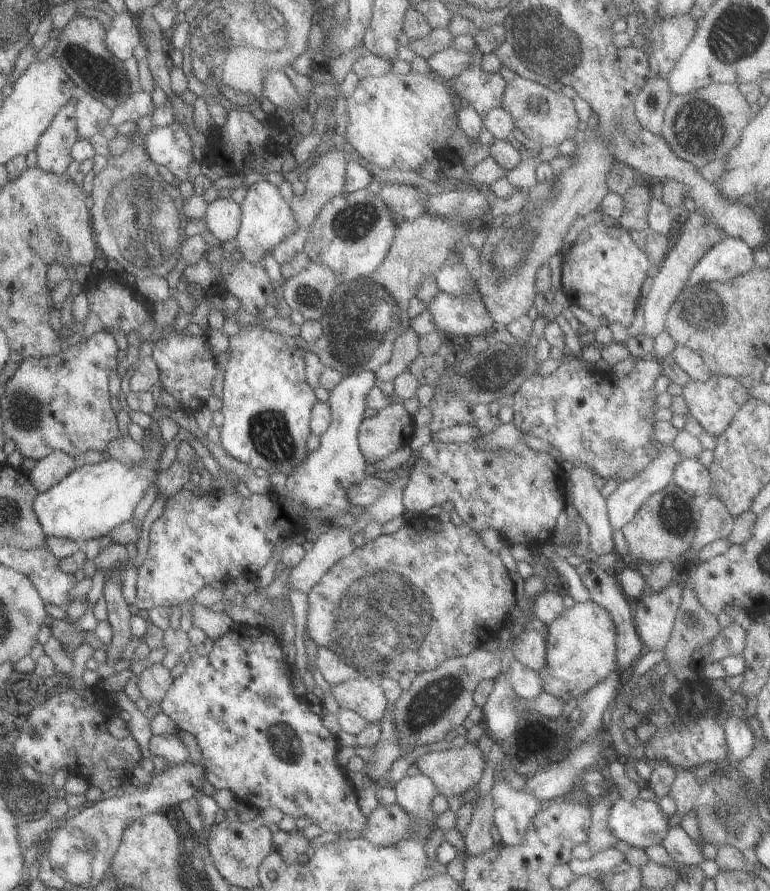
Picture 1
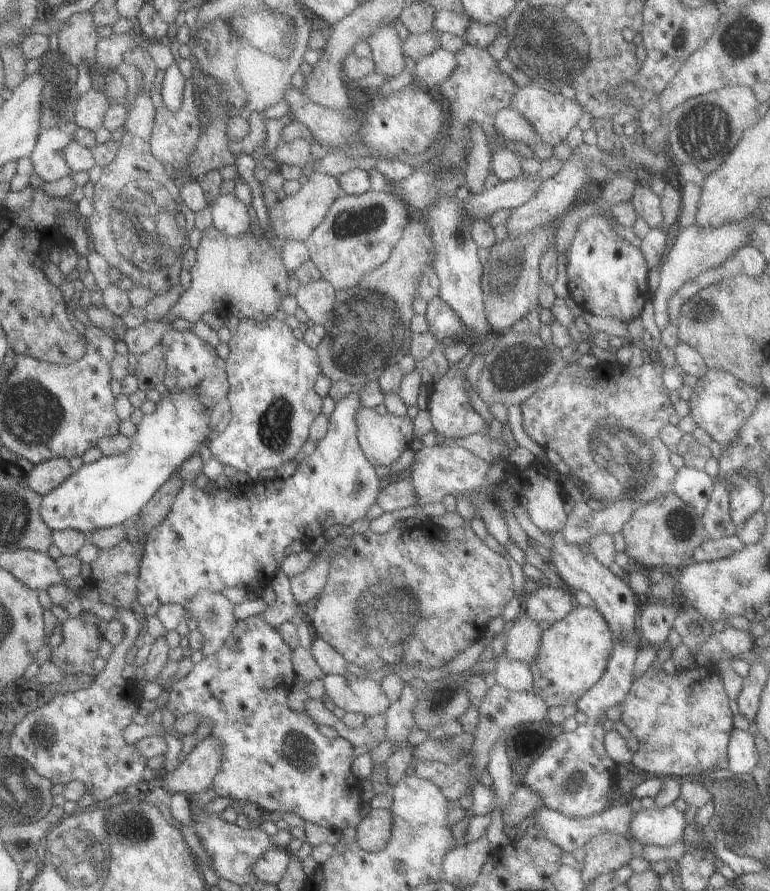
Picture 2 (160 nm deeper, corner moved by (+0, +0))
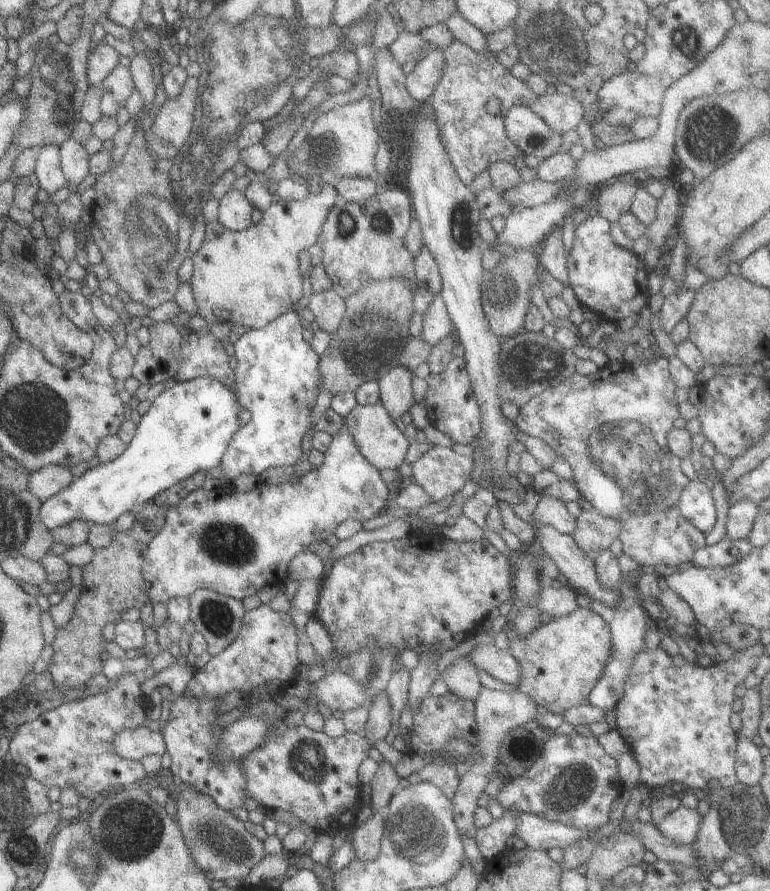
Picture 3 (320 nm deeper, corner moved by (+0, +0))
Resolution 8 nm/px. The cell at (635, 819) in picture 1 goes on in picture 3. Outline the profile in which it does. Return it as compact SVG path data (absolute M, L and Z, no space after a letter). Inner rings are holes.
M679 805L658 823L653 823L665 838L677 844L691 845L699 828L700 816L695 809Z

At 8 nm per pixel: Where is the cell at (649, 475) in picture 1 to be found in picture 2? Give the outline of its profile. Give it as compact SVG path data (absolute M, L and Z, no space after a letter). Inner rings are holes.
M567 485L566 494L574 501L574 507L566 516L559 532L566 543L574 545L588 543L597 533L612 535L620 532L633 510L643 504L631 499L621 499L596 511L587 506L586 497L579 485Z

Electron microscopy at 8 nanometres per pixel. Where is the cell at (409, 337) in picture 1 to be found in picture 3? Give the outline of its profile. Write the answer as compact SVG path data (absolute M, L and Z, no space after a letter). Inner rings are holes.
M395 366L387 369L378 379L381 406L393 422L399 424L401 415L414 404L411 391L411 372Z

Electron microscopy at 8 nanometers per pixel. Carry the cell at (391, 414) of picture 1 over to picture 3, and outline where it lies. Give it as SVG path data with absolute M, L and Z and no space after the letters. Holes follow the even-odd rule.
M378 402L374 405L355 405L343 418L351 440L359 454L378 471L383 468L395 469L403 462L403 456L409 446L400 424L393 422L387 411Z

